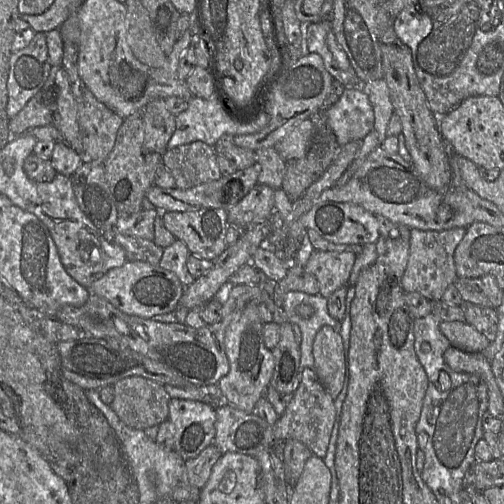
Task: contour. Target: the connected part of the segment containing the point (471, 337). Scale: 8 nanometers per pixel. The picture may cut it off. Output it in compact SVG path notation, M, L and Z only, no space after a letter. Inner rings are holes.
M441 321L439 325L442 334L454 346L464 352L483 352L490 341L472 325L460 321Z

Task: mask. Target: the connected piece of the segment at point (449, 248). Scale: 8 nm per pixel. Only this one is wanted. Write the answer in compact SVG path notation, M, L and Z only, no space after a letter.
M452 228L442 231L410 229L408 262L401 276L403 290L420 293L431 301L441 300L447 287L455 283L458 278L454 253L465 234L465 228Z

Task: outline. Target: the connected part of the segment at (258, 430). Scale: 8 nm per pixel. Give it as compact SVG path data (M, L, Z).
M304 368L293 398L274 425L269 425L254 413L244 412L227 403L218 406L213 444L222 454L232 452L256 457L265 448L281 447L284 441L294 439L306 445L317 457L323 458L327 453L335 416L334 399L324 389L314 369Z

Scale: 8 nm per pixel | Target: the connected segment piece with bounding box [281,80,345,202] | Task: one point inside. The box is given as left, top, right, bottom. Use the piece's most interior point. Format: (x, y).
(300, 173)

